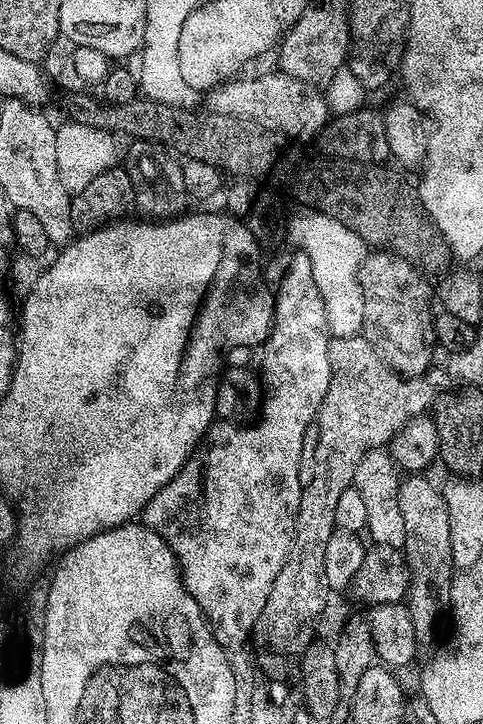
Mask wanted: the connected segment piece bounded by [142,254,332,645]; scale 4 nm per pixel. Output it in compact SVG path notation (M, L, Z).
M302 254L288 264L288 269L284 272L284 277L280 280L280 285L274 288L274 323L272 334L262 345L264 353L260 356L259 375L262 377L264 385L264 402L260 409L260 415L255 422L245 426L240 422L231 420L220 420L213 423L208 429L206 439L197 447L196 451L189 456L188 461L178 470L178 474L169 484L162 486L158 494L144 507L142 520L147 527L152 528L170 546L170 550L176 555L176 562L180 566L180 575L184 578L186 590L198 602L198 606L203 610L204 616L211 616L212 623L215 624L216 634L224 644L239 644L240 640L247 635L248 628L251 627L256 614L260 612L261 605L264 604L268 588L271 588L272 577L276 575L277 568L280 568L280 560L283 560L284 551L294 547L294 537L297 534L296 520L299 518L299 503L302 502L305 481L300 481L300 463L304 460L304 439L308 436L308 427L313 427L314 421L319 414L323 399L326 398L327 387L330 386L330 333L328 330L328 319L326 318L326 302L314 282L314 274L310 270L310 262Z

